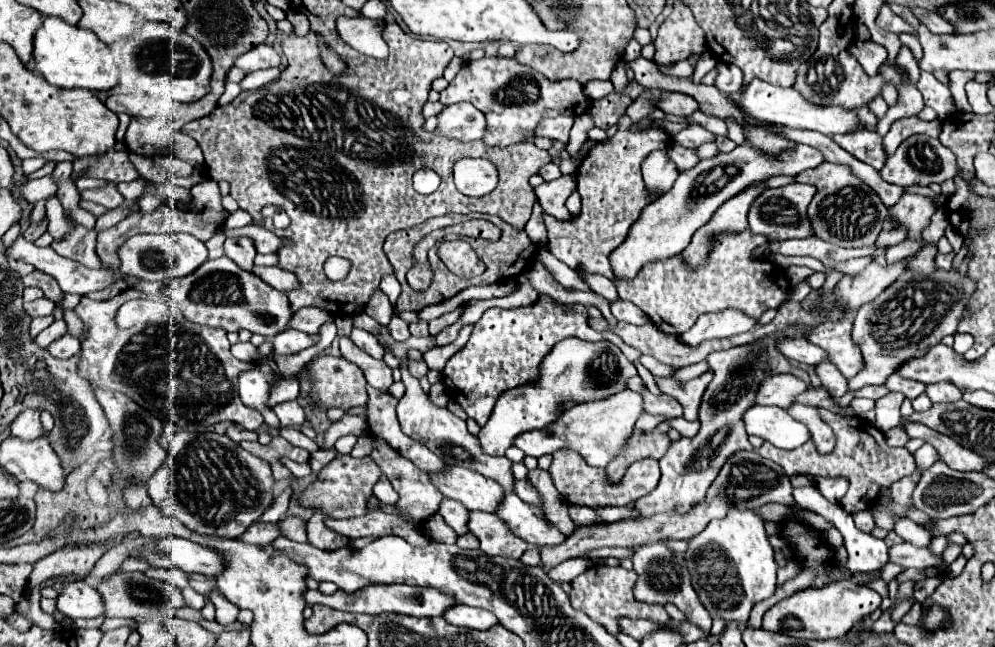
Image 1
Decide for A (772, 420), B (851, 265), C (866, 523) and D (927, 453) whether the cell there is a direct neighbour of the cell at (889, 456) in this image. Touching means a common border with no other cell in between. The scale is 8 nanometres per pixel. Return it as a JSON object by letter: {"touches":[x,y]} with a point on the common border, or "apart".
{"A":{"touches":[785,449]},"B":"apart","C":{"touches":[861,510]},"D":{"touches":[914,462]}}

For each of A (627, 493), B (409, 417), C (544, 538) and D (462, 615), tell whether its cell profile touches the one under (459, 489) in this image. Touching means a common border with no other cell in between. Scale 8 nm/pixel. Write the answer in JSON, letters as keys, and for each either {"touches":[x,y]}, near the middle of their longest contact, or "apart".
{"A":"apart","B":{"touches":[480,474]},"C":{"touches":[500,502]},"D":"apart"}

